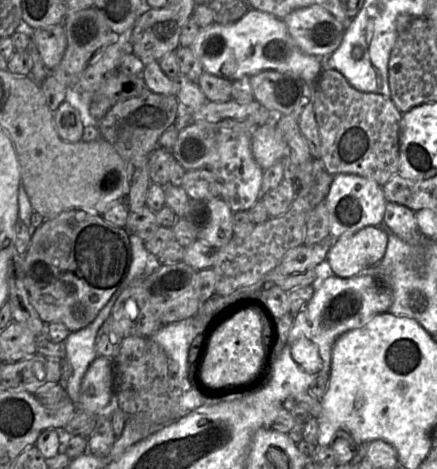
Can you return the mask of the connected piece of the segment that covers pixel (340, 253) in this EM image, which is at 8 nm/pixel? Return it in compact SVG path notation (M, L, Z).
M367 226L342 234L327 255L334 275L350 278L378 264L386 252L388 237L383 226Z

